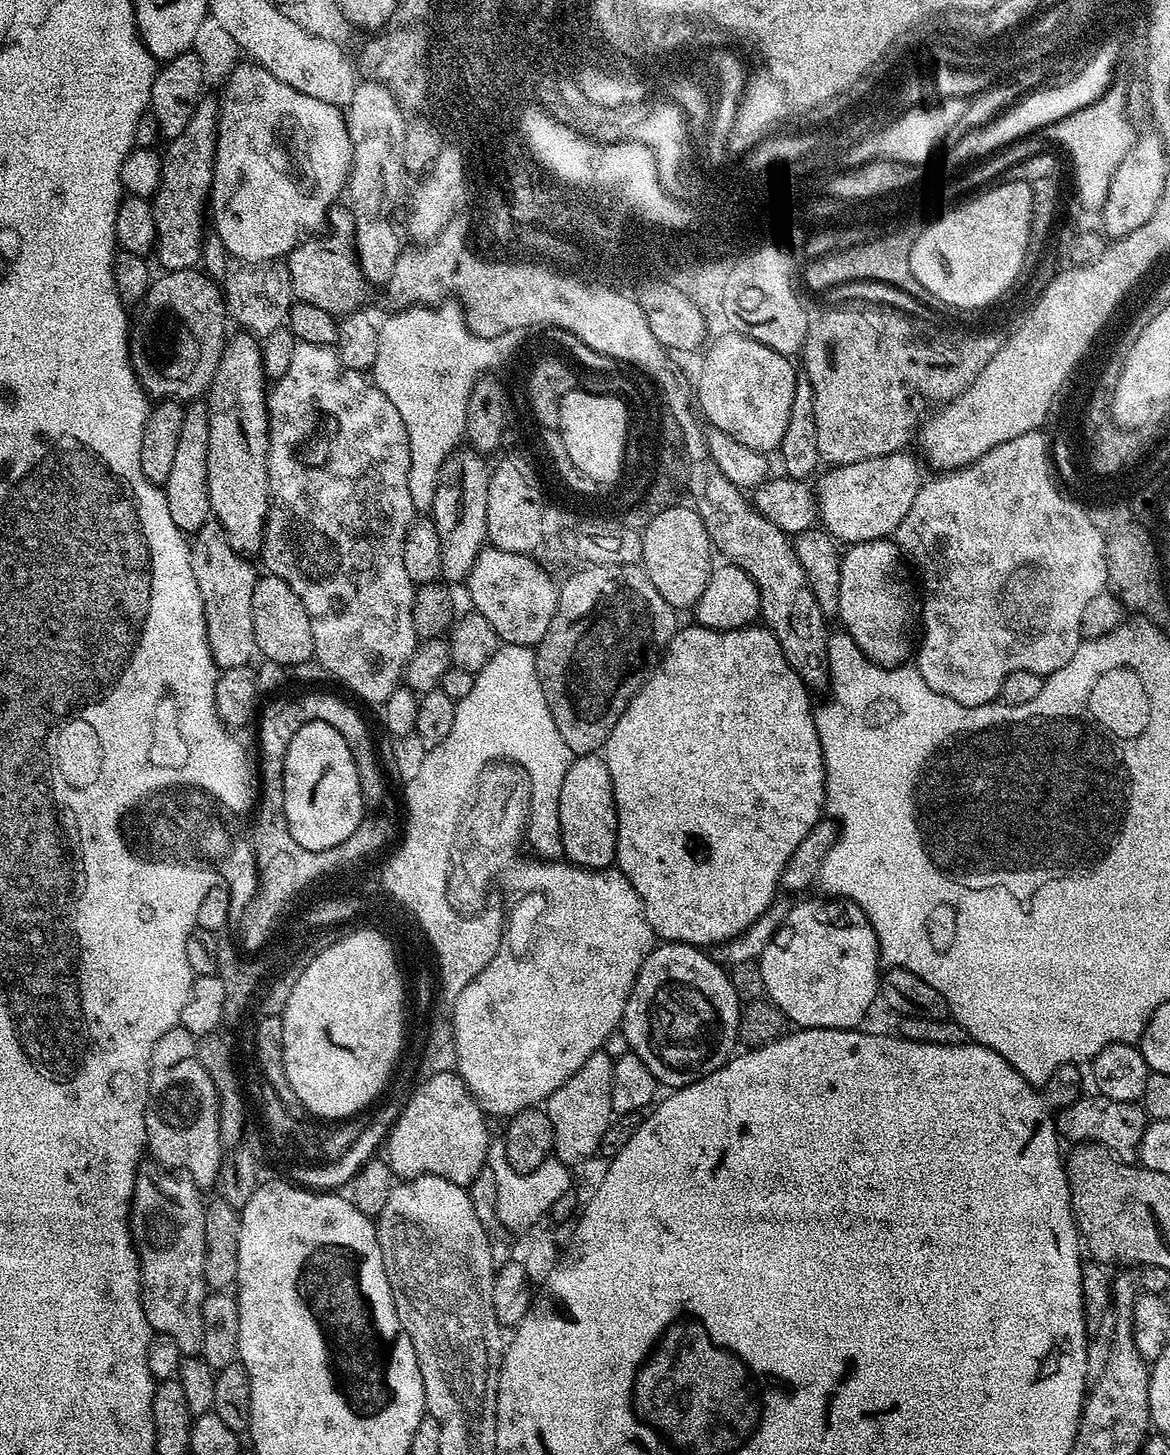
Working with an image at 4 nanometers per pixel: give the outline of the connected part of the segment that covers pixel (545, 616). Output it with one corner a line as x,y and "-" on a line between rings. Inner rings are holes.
491,546
481,548
474,566
466,577
471,607
496,631
497,641
514,646
532,648
550,630
550,618
558,606
560,589
540,569
540,564
527,552
498,550

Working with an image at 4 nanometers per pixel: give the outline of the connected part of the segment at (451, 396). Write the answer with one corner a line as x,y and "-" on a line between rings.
413,306
404,309
404,312
404,315
397,316
395,320
390,322
384,320
379,325
378,358
372,363
370,376
376,387
380,389
380,392
386,394
386,398
390,398
390,402
394,402
394,410
398,410
398,414
402,414
402,422
406,426
406,434
410,442
410,478
408,479
410,502
414,502
417,513
428,514
432,511
434,490
438,486
438,474
442,470
442,462
446,462
448,455
465,439
468,426
468,399
473,386
475,386
477,380
481,379
478,369
480,369
480,364
484,364
484,360
488,360
488,348
480,348
480,344
476,344
476,339
472,339
472,335
469,335
464,328
461,328
460,316
457,315
455,307
444,307
441,311
430,312
424,307

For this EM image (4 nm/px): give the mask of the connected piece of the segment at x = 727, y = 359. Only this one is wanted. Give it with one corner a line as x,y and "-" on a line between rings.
731,335
720,336
712,345
707,345
709,348
704,356
704,365
700,368
700,381
696,380
694,384
694,396
698,404
700,400
699,411
704,420
709,420
707,423
711,427
742,442
742,446
765,454
775,453
782,442
782,434
786,434
786,422
790,422
790,405
796,397
797,369
792,369
793,361
787,355
776,352
770,346
750,336

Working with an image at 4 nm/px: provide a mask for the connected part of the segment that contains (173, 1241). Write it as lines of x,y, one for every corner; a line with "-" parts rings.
155,1162
145,1163
137,1172
136,1189
132,1195
130,1227
132,1243
140,1257
140,1301
153,1333
174,1338
182,1354
199,1354
202,1350
202,1302
206,1295
206,1204
200,1201
200,1196
201,1189
193,1180
181,1178
175,1171
165,1170

